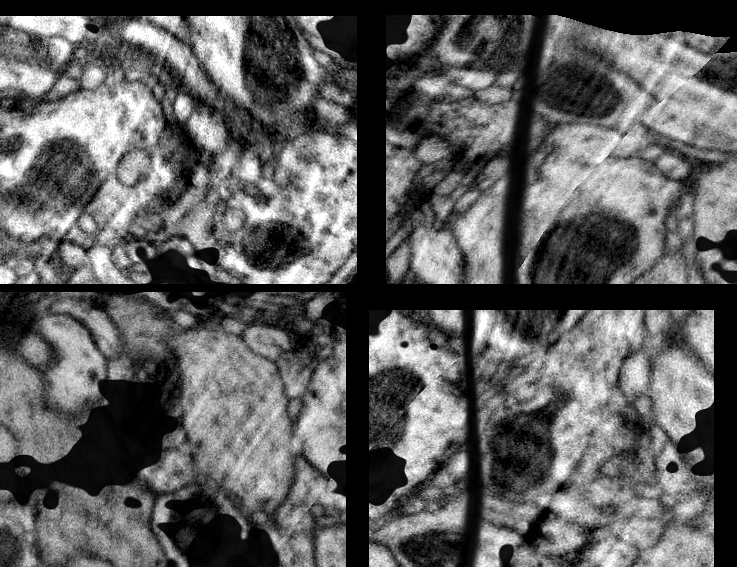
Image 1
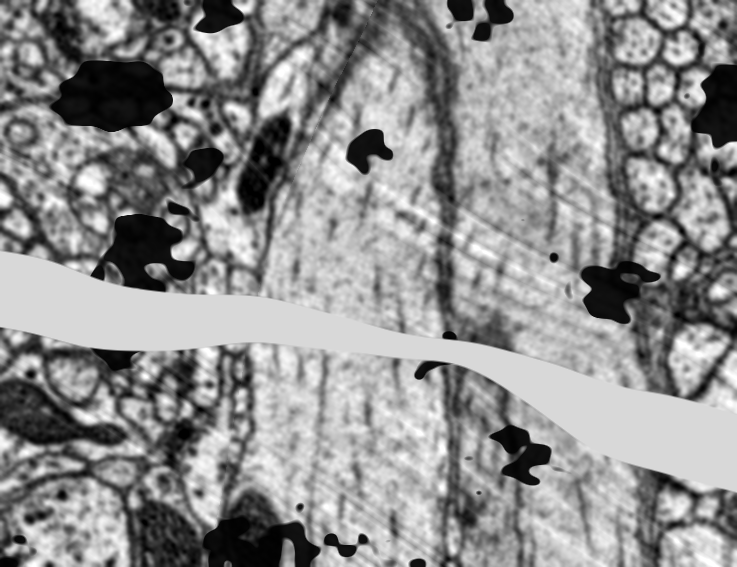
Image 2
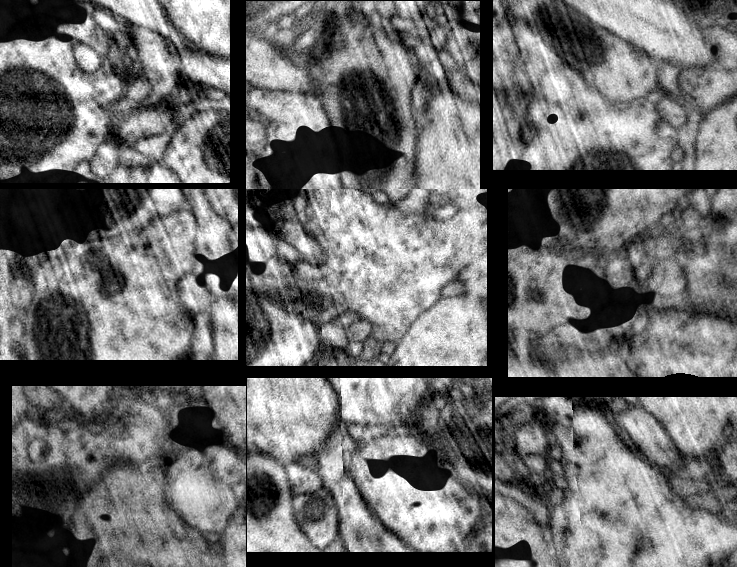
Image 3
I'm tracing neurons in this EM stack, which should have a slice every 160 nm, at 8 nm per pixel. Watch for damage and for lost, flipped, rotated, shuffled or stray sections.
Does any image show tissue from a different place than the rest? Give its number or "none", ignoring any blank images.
2

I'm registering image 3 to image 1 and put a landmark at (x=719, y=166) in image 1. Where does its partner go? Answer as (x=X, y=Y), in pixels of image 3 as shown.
(x=708, y=105)

